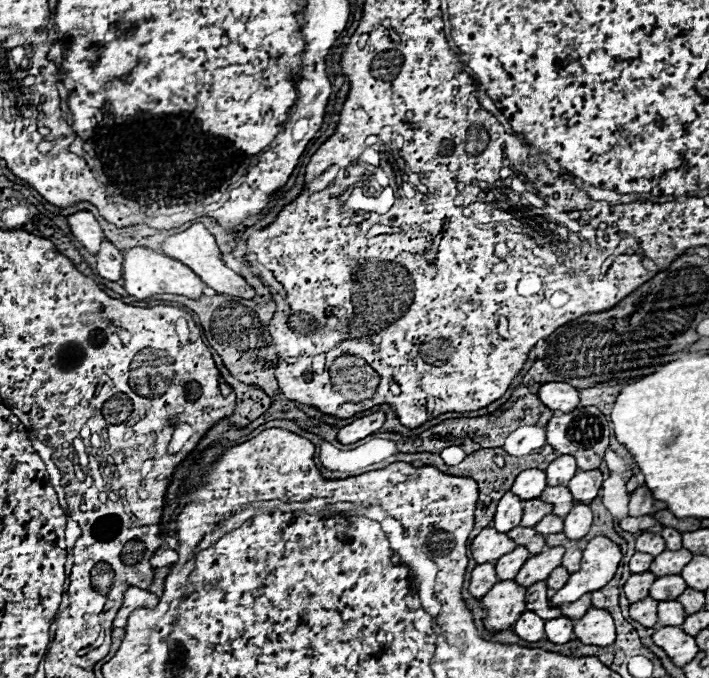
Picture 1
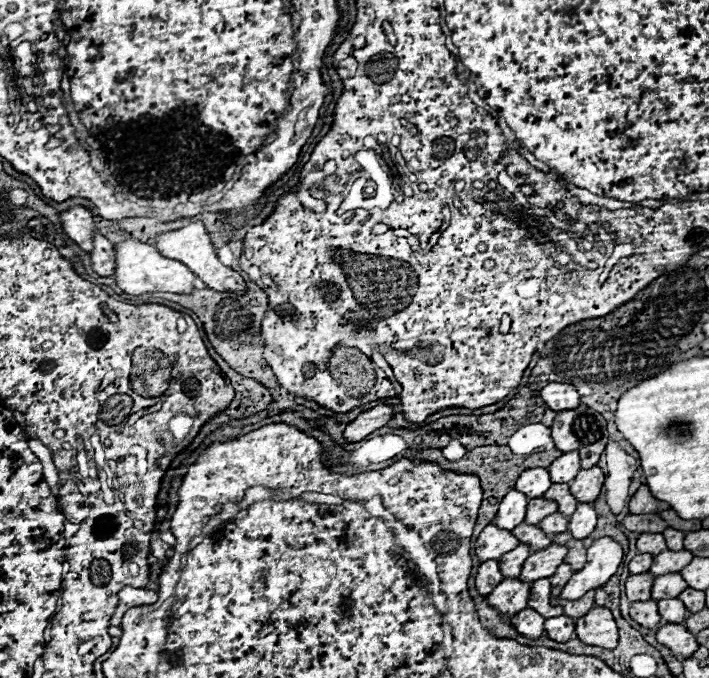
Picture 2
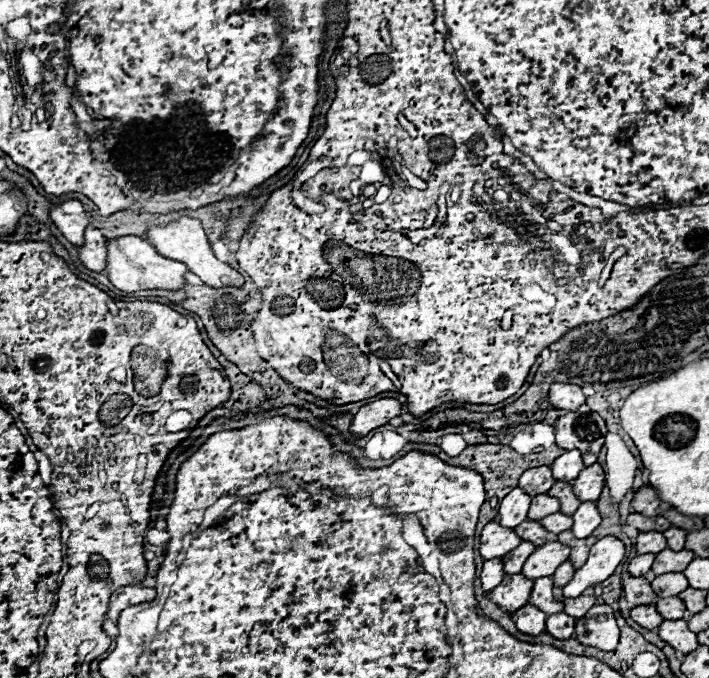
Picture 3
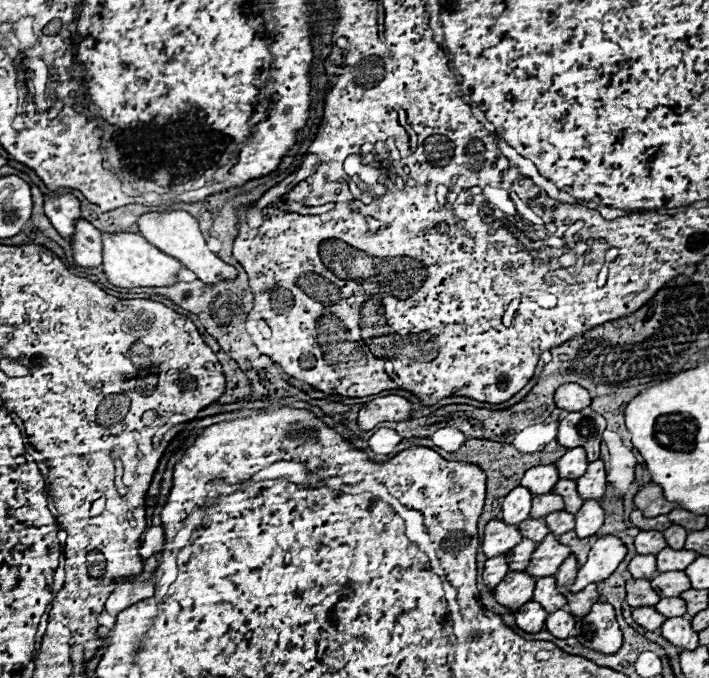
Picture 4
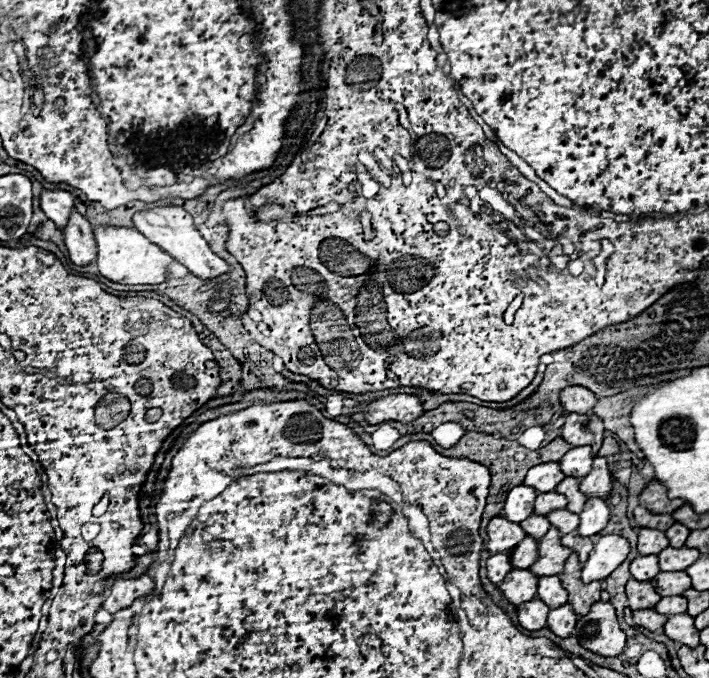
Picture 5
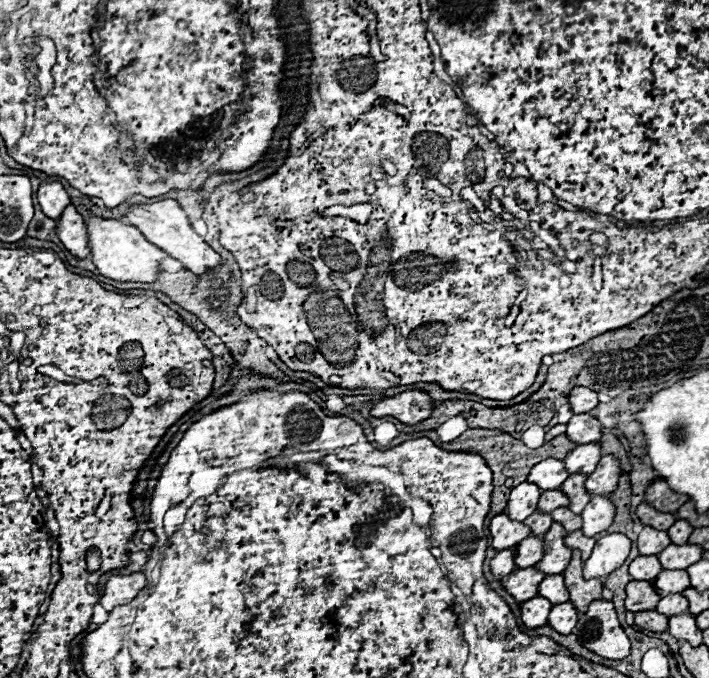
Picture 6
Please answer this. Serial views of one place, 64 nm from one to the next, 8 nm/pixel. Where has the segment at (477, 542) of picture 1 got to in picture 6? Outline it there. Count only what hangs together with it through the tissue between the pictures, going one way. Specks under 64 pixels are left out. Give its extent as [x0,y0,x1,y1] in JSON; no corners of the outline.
[490,514,532,550]

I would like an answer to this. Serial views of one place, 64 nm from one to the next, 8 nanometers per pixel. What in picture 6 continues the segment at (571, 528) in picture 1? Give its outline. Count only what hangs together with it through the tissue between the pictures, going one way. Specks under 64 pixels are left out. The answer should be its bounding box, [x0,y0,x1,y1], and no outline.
[582,496,616,536]

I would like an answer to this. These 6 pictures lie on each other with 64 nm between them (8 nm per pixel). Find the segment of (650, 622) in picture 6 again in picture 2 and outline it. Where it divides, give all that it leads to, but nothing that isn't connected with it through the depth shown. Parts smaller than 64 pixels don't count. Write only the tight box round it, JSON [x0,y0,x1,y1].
[630,600,660,628]

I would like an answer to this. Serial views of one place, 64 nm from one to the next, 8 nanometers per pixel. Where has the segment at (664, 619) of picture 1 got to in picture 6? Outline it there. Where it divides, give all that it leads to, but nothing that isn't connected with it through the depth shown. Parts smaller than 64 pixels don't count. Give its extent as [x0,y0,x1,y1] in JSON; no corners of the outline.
[656,594,688,616]

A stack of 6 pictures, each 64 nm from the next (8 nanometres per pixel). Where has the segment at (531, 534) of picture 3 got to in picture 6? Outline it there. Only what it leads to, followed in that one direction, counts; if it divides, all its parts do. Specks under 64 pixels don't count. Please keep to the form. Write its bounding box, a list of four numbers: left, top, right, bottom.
[524,512,552,536]

